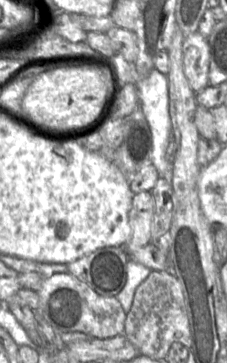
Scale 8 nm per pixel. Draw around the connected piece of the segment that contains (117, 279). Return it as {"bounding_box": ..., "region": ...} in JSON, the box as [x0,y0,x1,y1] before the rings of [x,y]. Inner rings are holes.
{"bounding_box":[67,247,128,297],"region":[[[124,247],[101,248],[69,263],[67,273],[87,283],[99,295],[116,297],[126,282],[128,259]]]}

